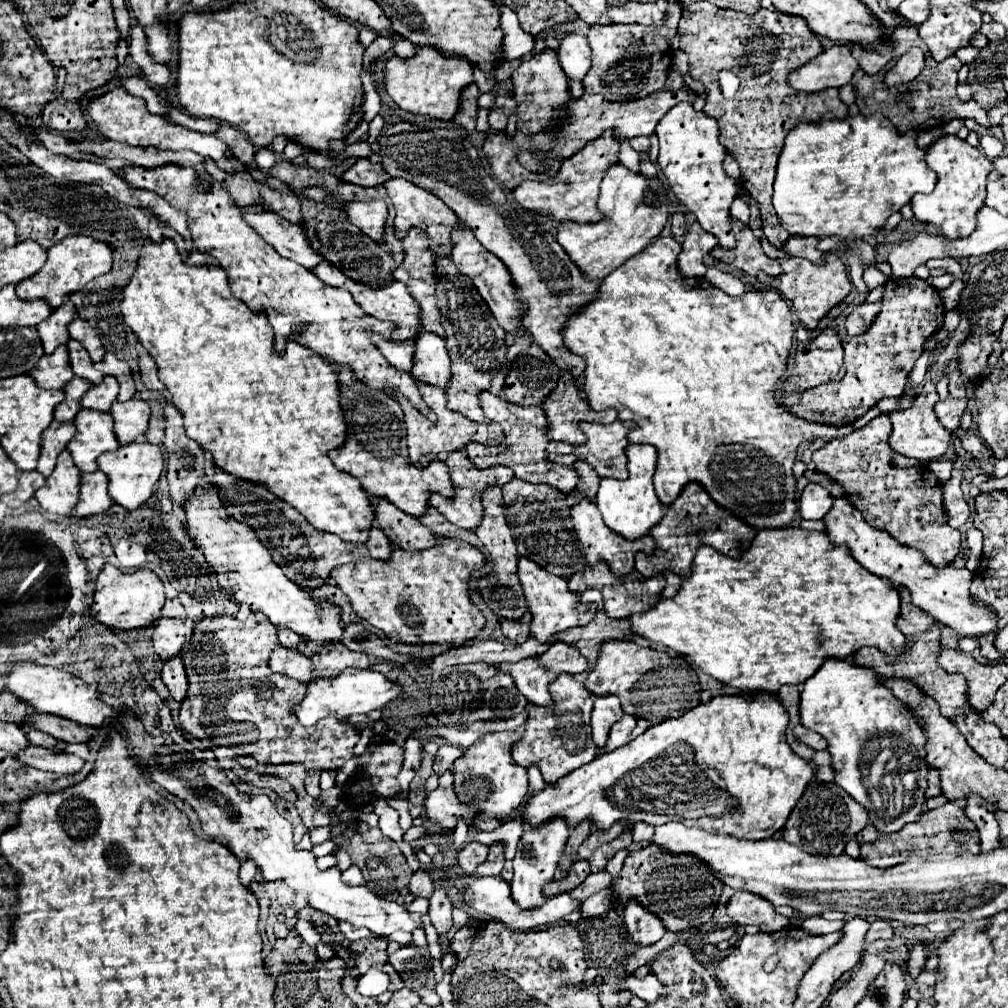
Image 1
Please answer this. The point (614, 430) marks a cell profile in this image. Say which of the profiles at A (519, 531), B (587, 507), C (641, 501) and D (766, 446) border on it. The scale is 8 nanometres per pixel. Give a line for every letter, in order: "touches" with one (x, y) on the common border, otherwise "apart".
A: touches (592, 467)
B: apart
C: touches (626, 467)
D: touches (623, 420)

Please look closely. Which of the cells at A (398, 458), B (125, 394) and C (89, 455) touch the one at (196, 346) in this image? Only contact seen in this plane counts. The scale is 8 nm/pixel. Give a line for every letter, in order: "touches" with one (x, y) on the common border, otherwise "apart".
A: touches (344, 437)
B: apart
C: apart

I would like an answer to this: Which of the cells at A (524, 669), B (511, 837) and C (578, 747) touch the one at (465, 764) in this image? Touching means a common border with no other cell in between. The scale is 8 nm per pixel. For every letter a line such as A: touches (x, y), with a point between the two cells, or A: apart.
A: apart
B: touches (523, 798)
C: touches (511, 750)

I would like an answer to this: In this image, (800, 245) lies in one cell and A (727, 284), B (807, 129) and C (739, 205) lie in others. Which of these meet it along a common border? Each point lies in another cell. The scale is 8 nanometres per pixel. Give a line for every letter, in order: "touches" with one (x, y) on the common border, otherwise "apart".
A: apart
B: touches (803, 237)
C: apart

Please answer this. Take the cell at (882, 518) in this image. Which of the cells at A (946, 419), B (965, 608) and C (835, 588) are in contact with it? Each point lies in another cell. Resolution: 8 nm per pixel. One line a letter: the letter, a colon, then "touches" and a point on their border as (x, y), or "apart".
A: apart
B: touches (892, 536)
C: apart

